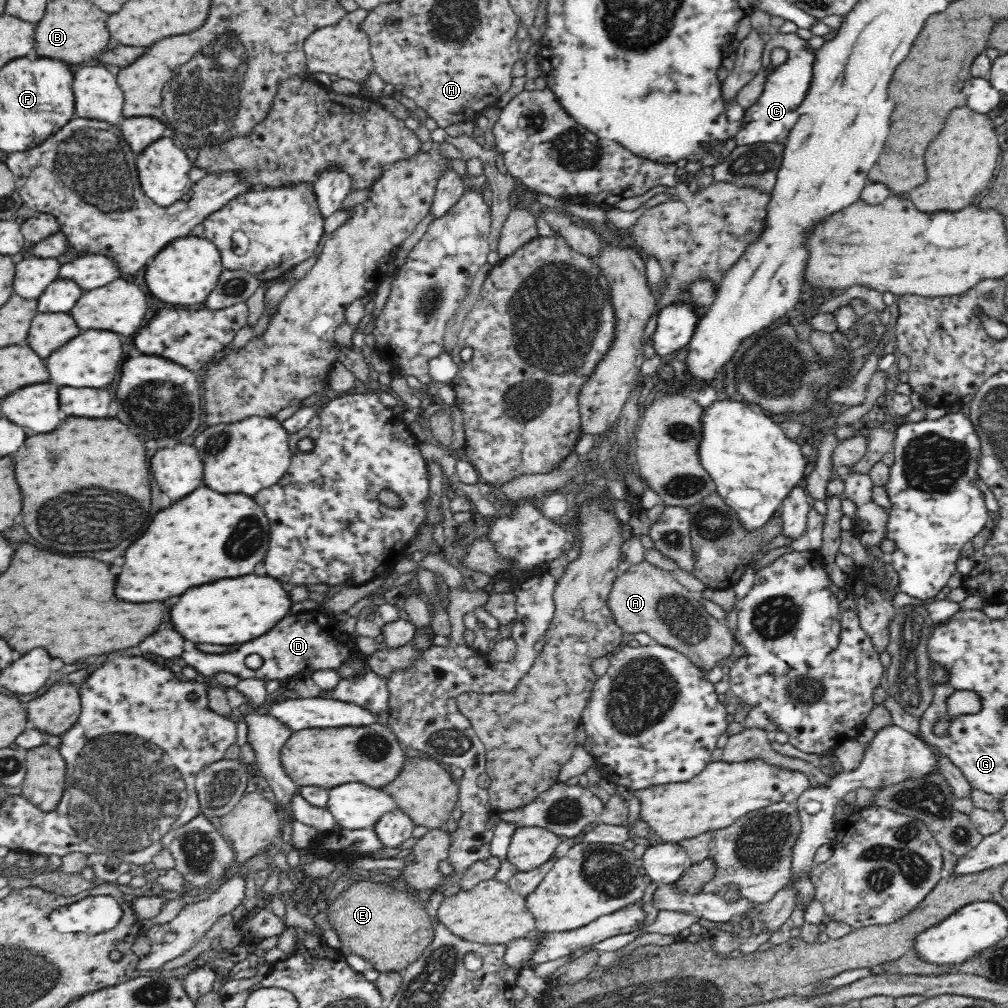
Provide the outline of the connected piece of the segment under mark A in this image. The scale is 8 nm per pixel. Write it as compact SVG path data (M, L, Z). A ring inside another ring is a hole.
M644 560L638 564L631 564L630 568L626 568L623 573L619 573L614 579L610 594L608 594L608 607L612 611L614 622L624 632L633 635L636 632L646 632L652 642L685 654L705 672L732 655L732 646L734 646L732 633L723 621L719 621L706 612L704 604L702 604L701 594L690 592L685 586L678 584L669 571L654 566L648 561Z

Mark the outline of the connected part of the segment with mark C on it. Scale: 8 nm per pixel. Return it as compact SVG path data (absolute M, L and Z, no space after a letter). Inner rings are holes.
M776 30L770 33L769 39L765 42L762 56L762 70L770 68L770 72L765 78L760 98L753 106L746 109L744 118L740 122L740 130L735 134L737 146L755 142L783 144L801 116L801 102L805 99L806 92L810 88L815 56L816 49L811 48L809 41L803 40L796 33L781 34ZM776 48L784 49L788 53L788 57L784 63L772 68L770 66L770 56L771 51Z

